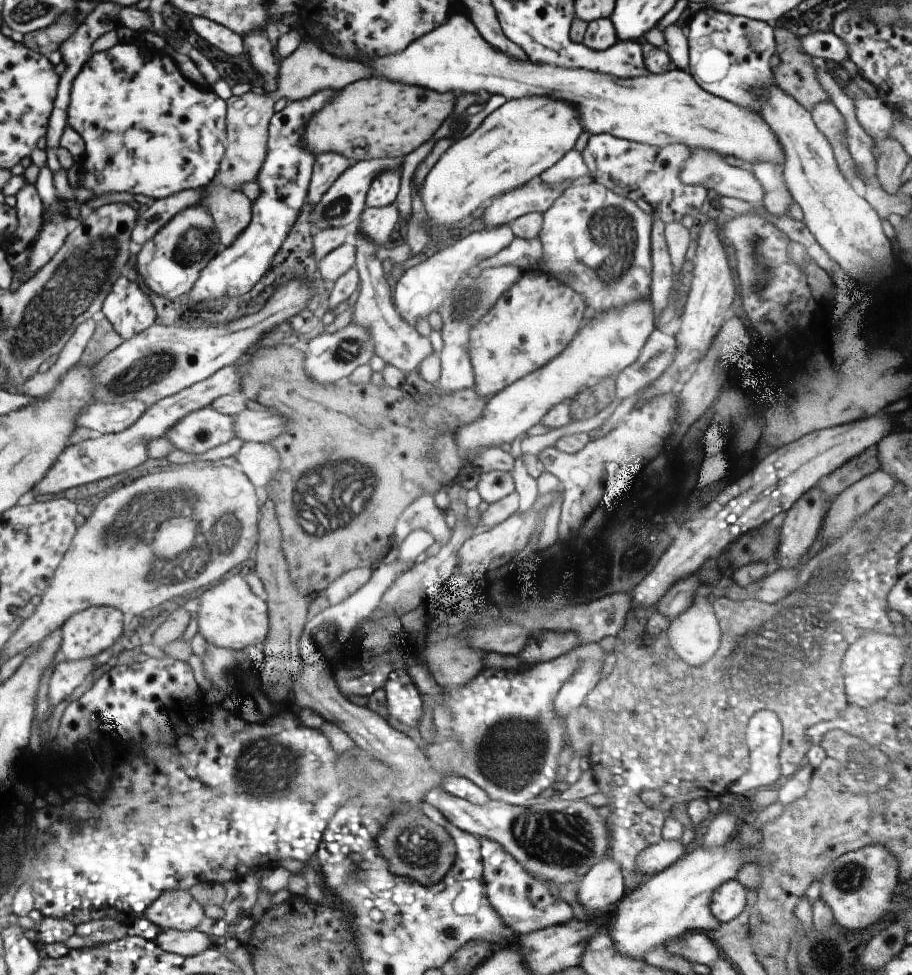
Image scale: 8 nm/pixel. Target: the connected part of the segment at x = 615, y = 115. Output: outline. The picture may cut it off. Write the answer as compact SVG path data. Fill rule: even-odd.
M450 14L438 28L413 40L400 52L383 56L371 54L365 58L363 52L352 51L357 62L371 69L371 77L385 78L387 82L419 86L439 94L451 92L455 96L501 95L507 101L525 96L553 96L573 106L573 110L577 106L581 112L579 120L587 132L597 132L601 120L607 120L609 116L605 133L609 132L610 136L619 139L656 148L680 143L690 150L706 149L723 158L733 156L751 164L767 162L782 166L785 160L775 134L757 112L704 92L682 70L648 73L636 78L616 78L589 69L565 69L530 62L528 59L515 60L484 42L466 15Z

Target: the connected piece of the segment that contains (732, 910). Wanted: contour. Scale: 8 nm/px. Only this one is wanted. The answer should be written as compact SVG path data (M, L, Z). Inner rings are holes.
M725 880L711 892L709 912L720 924L736 921L739 915L745 915L750 900L739 882Z

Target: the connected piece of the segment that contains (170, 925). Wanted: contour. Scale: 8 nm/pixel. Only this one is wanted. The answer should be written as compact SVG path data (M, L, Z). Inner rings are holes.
M170 890L161 892L141 915L160 930L176 929L187 931L195 929L201 922L204 911L187 891Z

